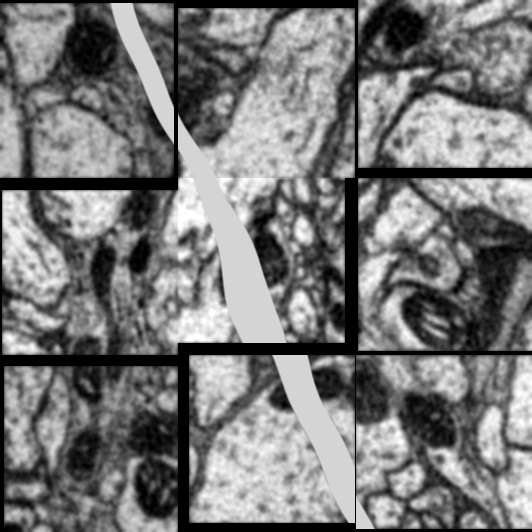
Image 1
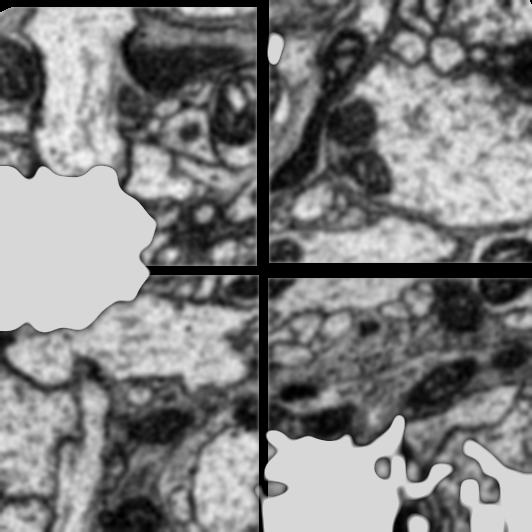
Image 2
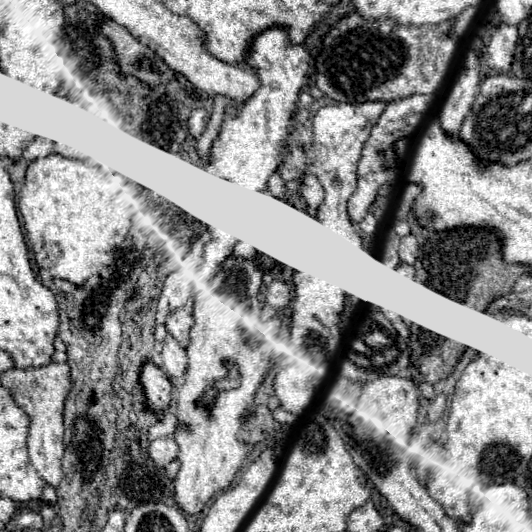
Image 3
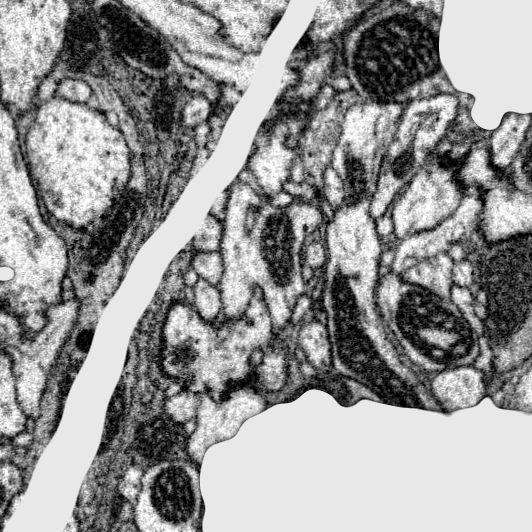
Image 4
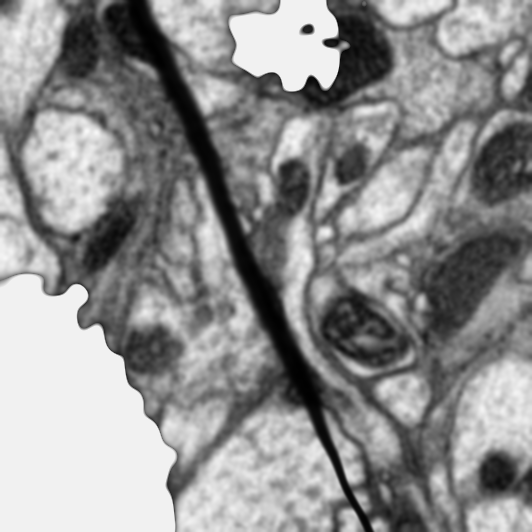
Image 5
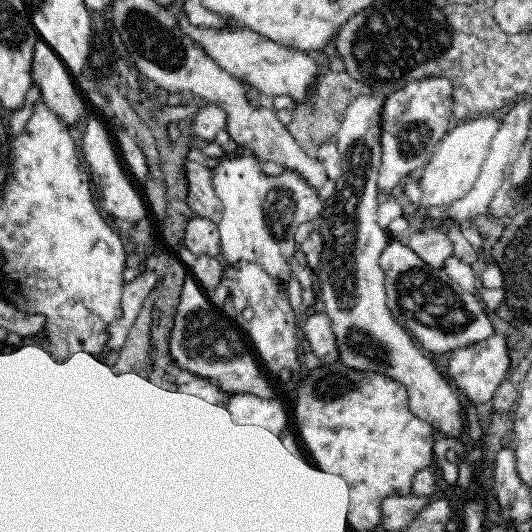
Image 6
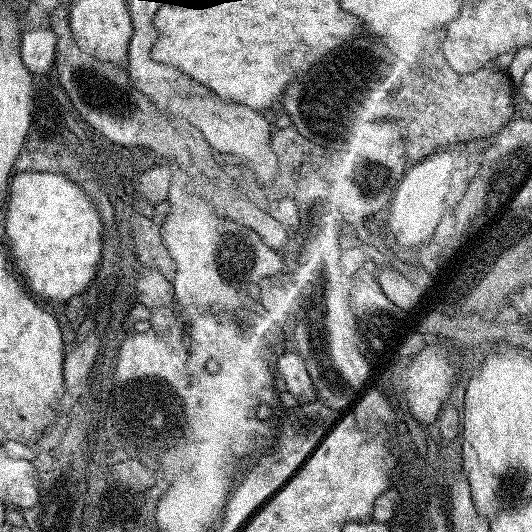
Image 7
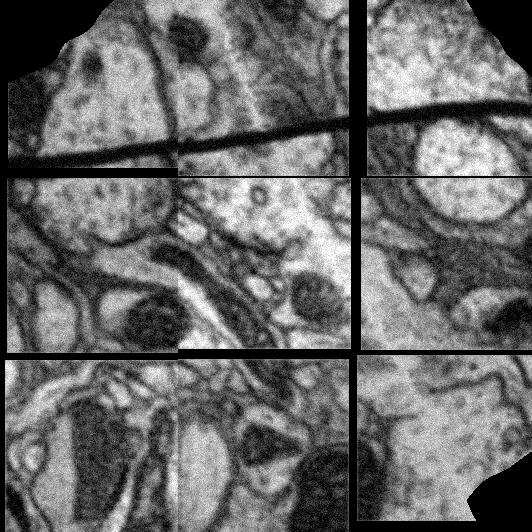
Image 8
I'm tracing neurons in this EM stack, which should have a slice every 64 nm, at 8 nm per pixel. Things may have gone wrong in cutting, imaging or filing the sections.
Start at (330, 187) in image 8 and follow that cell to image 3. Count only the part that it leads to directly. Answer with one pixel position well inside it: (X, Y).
(174, 357)

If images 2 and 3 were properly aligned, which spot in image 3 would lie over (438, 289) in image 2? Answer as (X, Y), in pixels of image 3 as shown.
(172, 469)

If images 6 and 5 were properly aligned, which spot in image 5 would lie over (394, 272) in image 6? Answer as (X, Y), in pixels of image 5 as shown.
(320, 297)

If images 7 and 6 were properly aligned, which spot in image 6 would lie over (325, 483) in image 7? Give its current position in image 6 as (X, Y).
(369, 458)

